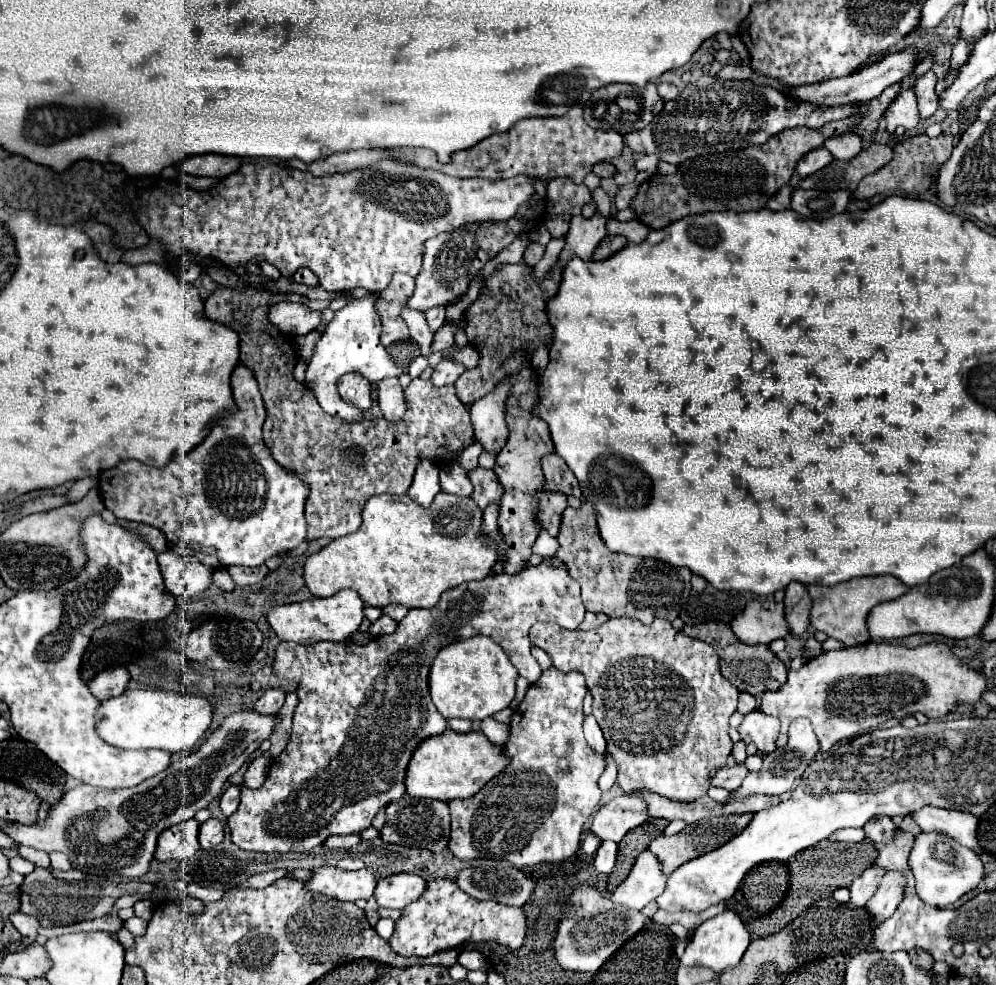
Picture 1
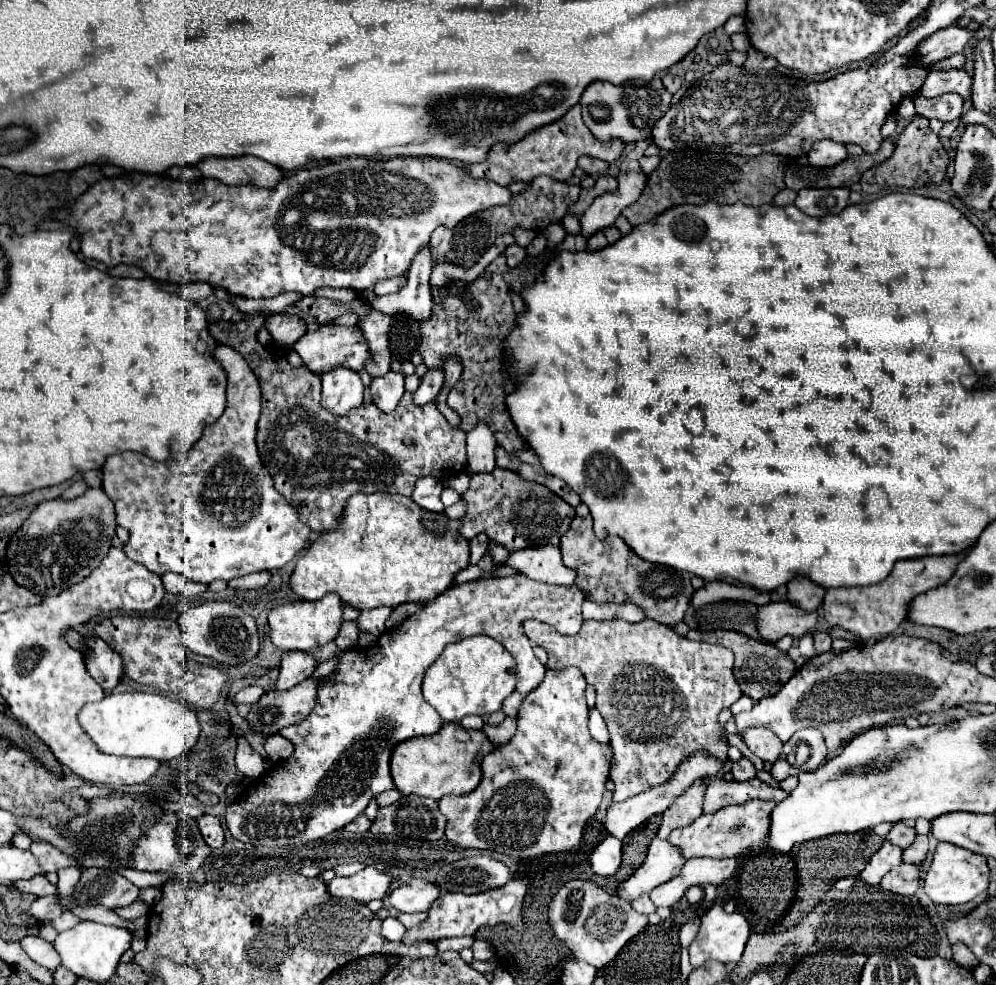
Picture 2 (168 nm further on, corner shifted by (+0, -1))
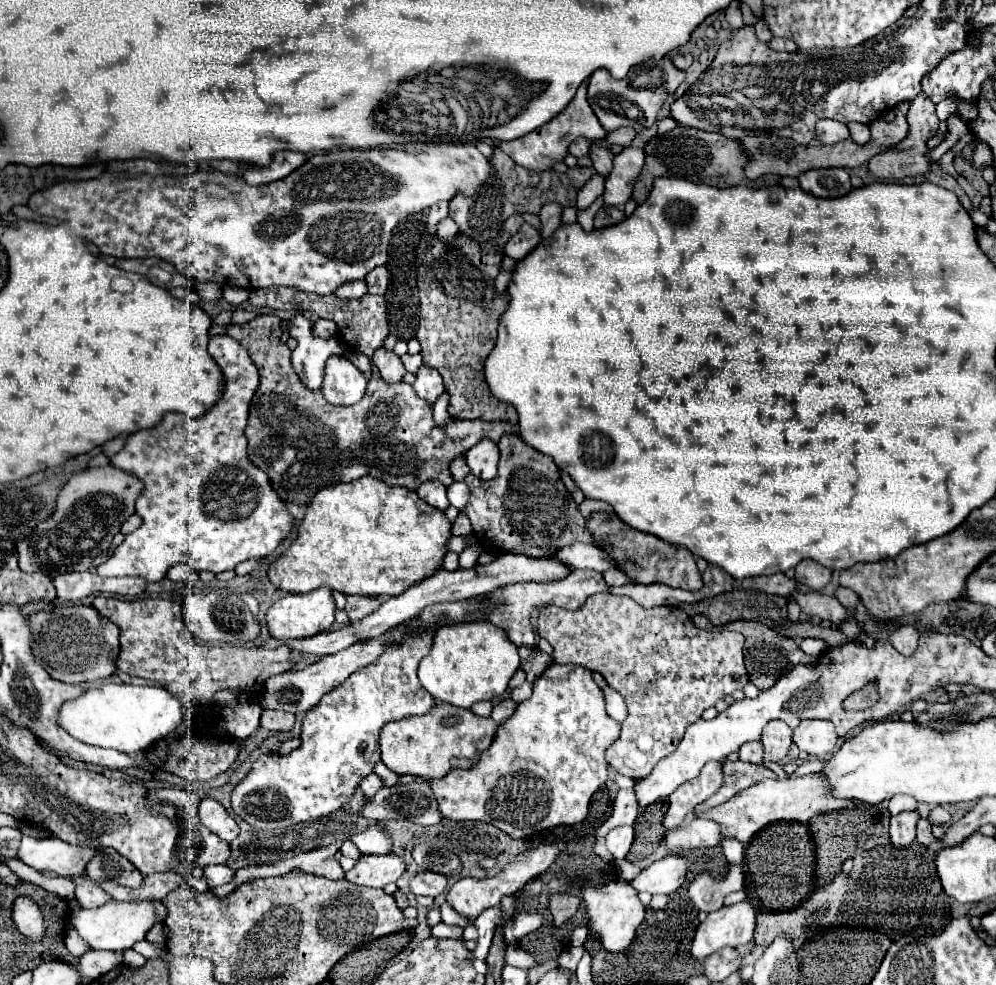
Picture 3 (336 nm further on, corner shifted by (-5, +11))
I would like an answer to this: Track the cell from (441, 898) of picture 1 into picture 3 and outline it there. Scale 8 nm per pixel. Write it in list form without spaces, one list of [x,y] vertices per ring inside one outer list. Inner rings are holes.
[[[546,843],[546,845],[540,845],[536,849],[528,849],[524,851],[522,855],[516,857],[516,861],[508,863],[496,877],[486,877],[486,879],[460,879],[458,883],[452,885],[452,889],[446,893],[446,899],[448,903],[464,917],[468,915],[474,915],[478,917],[484,909],[488,907],[496,907],[500,903],[500,899],[504,895],[510,895],[514,891],[520,891],[528,881],[532,881],[534,877],[538,877],[540,873],[544,873],[558,857],[560,853],[560,847],[558,843]]]

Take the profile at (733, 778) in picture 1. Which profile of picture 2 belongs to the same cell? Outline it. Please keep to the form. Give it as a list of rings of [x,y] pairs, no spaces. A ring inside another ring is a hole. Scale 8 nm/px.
[[[743,759],[743,761],[735,761],[733,763],[731,773],[733,773],[735,781],[749,781],[749,779],[755,777],[757,769],[755,769],[755,765],[749,759]]]

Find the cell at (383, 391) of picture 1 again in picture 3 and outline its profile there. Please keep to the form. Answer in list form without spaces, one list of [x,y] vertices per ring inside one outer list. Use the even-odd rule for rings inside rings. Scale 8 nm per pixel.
[[[384,347],[382,349],[376,349],[372,361],[378,367],[378,371],[380,371],[380,375],[382,375],[382,379],[386,383],[392,385],[392,383],[400,383],[402,381],[406,369],[404,369],[400,357],[394,351],[388,351]]]

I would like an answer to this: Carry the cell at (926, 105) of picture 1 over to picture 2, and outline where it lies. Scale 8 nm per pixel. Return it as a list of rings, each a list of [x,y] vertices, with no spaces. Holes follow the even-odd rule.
[[[961,69],[931,71],[921,87],[921,95],[935,99],[943,93],[959,93],[965,99],[971,93],[971,77]]]

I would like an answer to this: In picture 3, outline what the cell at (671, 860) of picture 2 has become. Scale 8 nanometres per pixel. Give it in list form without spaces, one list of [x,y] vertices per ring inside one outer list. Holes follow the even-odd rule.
[[[694,819],[692,825],[680,827],[678,831],[666,837],[666,843],[672,855],[682,855],[692,847],[698,847],[698,849],[714,847],[714,845],[720,845],[720,841],[722,841],[720,825],[710,819]]]

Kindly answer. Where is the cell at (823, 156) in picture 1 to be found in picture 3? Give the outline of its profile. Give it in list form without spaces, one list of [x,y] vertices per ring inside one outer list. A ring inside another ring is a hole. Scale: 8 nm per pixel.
[[[822,119],[816,123],[816,137],[820,139],[820,143],[824,145],[832,145],[838,141],[844,141],[850,137],[848,127],[842,125],[842,121],[834,121],[834,119]]]

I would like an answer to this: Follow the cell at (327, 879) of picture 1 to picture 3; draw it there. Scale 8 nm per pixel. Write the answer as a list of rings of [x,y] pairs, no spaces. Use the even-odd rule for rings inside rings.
[[[366,855],[362,857],[350,871],[346,871],[346,881],[366,887],[386,887],[388,883],[396,883],[404,873],[404,859],[398,855]]]

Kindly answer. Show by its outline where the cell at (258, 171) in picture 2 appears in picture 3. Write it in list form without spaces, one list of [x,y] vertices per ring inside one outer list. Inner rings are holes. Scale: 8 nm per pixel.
[[[282,151],[282,153],[276,153],[274,161],[270,161],[270,165],[266,165],[266,167],[254,169],[254,167],[240,165],[240,171],[248,185],[264,185],[264,183],[272,183],[272,181],[278,181],[278,179],[290,175],[294,169],[304,165],[306,159],[308,159],[308,155],[304,155],[304,153]]]

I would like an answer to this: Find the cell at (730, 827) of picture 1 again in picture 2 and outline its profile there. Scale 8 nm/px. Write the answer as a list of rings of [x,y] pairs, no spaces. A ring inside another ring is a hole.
[[[747,801],[743,805],[731,805],[713,815],[701,815],[695,823],[683,829],[675,829],[667,841],[677,849],[681,849],[681,855],[685,859],[693,859],[693,857],[725,859],[725,857],[743,855],[747,851],[759,851],[767,839],[769,815],[773,807],[775,803],[769,801]]]

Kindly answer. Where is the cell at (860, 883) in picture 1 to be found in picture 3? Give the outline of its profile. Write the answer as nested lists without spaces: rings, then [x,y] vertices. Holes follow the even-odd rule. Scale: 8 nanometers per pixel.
[[[902,811],[890,819],[890,843],[894,847],[910,847],[916,839],[916,823],[920,819],[918,811]]]

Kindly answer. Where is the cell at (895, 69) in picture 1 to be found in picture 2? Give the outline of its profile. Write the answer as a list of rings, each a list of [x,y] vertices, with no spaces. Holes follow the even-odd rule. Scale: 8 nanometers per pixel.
[[[971,21],[967,27],[949,25],[945,29],[939,29],[937,33],[925,37],[921,45],[917,45],[917,49],[913,51],[913,61],[917,61],[919,65],[933,65],[935,61],[947,59],[963,51],[963,47],[969,43],[977,29],[979,29],[977,21]]]

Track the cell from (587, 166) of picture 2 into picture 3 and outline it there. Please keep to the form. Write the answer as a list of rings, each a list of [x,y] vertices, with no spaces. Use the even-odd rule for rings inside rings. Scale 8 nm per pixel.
[[[578,137],[570,143],[568,153],[572,153],[574,157],[584,157],[584,155],[588,155],[588,147],[590,147],[590,141],[584,137]]]

